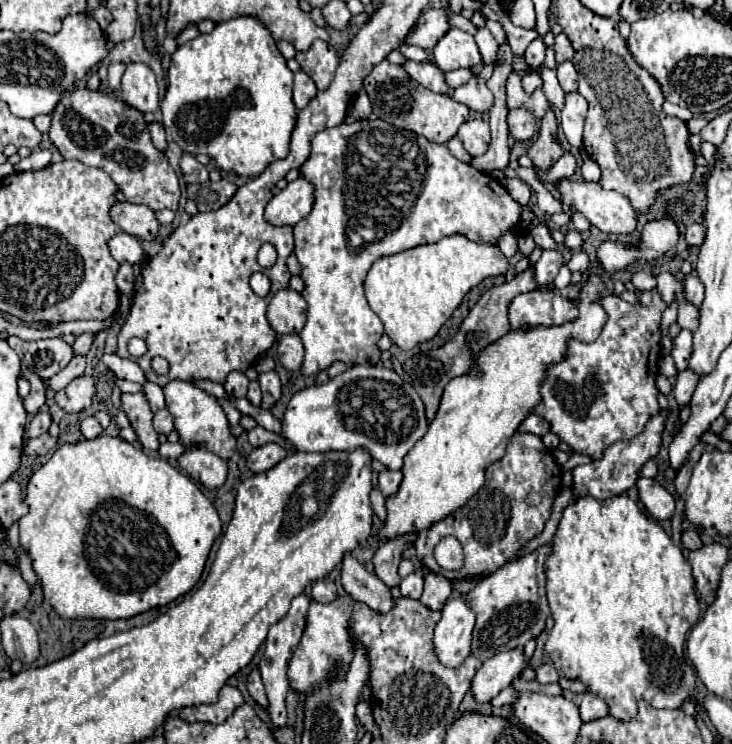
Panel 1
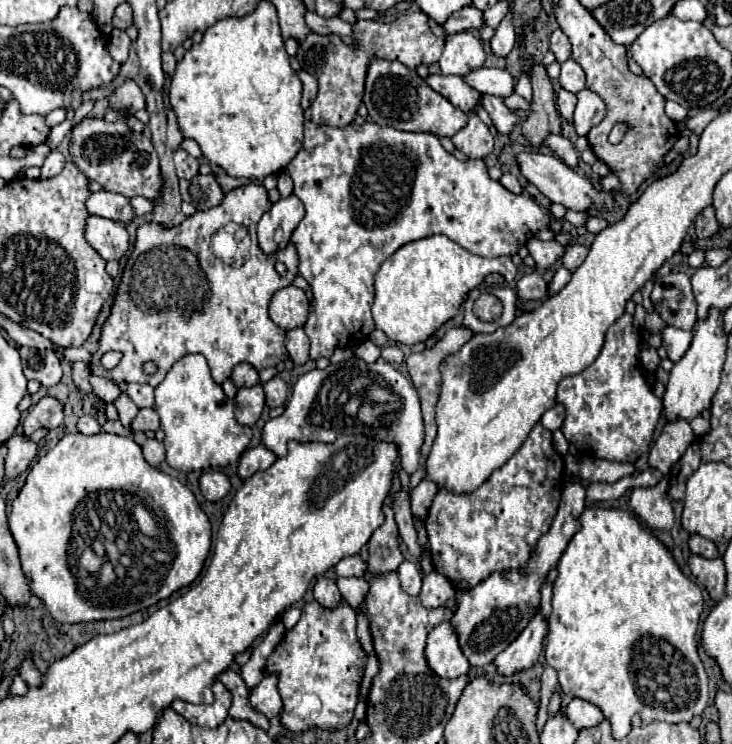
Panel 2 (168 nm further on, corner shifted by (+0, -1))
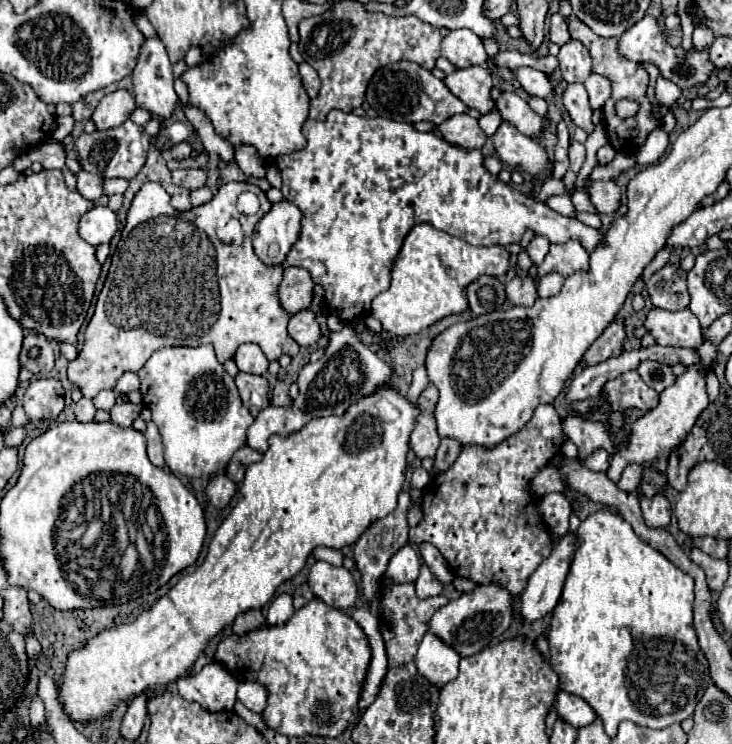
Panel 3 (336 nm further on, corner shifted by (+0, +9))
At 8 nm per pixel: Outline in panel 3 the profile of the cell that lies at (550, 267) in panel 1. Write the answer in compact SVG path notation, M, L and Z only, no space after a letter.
M518 274L506 282L506 298L514 306L532 306L538 298L538 282L530 274Z

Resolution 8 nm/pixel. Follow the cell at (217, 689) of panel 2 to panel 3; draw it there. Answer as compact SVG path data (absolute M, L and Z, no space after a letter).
M214 662L190 678L180 678L176 686L184 700L196 702L208 712L222 712L232 710L238 682L220 662Z

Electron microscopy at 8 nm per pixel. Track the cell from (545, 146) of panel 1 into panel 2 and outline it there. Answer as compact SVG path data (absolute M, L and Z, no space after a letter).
M532 64L526 74L532 82L534 100L530 116L522 124L522 132L530 140L530 144L540 146L544 144L546 134L560 134L560 114L556 112L556 94L546 68L542 64Z

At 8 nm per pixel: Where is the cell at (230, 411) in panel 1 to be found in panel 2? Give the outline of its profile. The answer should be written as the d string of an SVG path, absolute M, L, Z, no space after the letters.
M274 376L270 382L264 384L264 392L266 392L266 404L270 408L274 406L282 406L286 402L286 396L284 396L284 388L288 388L284 384L284 380L280 376Z

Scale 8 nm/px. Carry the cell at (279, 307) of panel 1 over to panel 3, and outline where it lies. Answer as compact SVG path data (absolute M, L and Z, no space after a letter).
M286 266L284 270L284 280L278 288L278 298L280 306L288 314L296 314L300 310L308 310L312 304L312 278L308 270L296 268L296 266Z

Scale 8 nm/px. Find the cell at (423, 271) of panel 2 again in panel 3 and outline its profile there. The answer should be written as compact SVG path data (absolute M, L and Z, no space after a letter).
M430 224L414 226L392 264L392 284L372 300L372 316L394 336L412 336L434 322L468 308L466 286L482 274L502 276L510 268L510 252L504 246L472 246L462 238L436 230Z

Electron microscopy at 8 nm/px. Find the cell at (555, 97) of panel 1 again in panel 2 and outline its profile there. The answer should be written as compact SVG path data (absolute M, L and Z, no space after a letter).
M558 90L556 92L556 104L558 104L558 112L562 118L566 118L570 124L572 124L572 114L574 114L574 108L576 108L576 94L568 92L568 90Z

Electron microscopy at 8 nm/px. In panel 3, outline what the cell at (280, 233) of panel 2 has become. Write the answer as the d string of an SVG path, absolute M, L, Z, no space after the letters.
M280 200L276 204L272 204L270 212L266 216L262 216L254 228L252 240L254 240L254 252L258 254L258 258L264 264L282 264L288 250L292 248L292 244L298 240L298 232L300 232L300 208L288 200Z

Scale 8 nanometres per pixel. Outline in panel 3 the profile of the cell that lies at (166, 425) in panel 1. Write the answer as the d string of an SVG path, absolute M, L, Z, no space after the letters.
M122 402L122 404L116 404L116 406L110 410L110 420L112 420L114 424L120 424L120 426L132 426L132 422L140 416L142 410L144 410L144 404Z

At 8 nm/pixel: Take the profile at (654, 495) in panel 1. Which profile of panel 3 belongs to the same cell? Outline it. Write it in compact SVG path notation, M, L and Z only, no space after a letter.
M638 494L638 498L640 498L640 508L642 508L642 514L644 514L644 520L648 526L666 528L670 524L672 508L670 508L670 502L666 496L656 494L656 496L648 498L644 494Z

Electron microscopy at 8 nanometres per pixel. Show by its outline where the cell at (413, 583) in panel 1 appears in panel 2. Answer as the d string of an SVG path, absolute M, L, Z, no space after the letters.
M402 562L396 570L400 582L402 582L402 588L410 594L410 596L418 596L420 594L420 582L422 582L422 572L420 568L414 564L414 562Z

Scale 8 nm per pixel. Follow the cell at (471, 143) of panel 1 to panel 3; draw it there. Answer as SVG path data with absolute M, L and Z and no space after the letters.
M456 114L448 118L444 124L440 124L440 132L446 142L468 150L482 148L486 142L486 134L478 126L478 118L472 118L470 114Z

